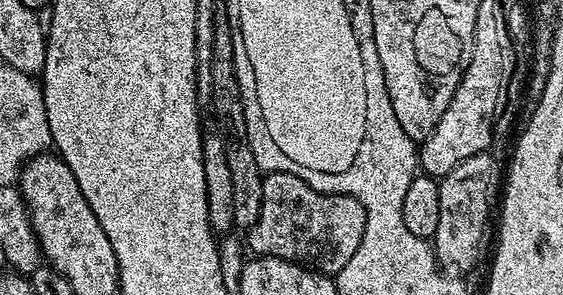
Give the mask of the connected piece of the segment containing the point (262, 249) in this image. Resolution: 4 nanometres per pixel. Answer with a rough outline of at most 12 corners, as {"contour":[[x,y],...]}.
{"contour":[[294,174],[262,180],[247,236],[335,277],[354,258],[366,210]]}

